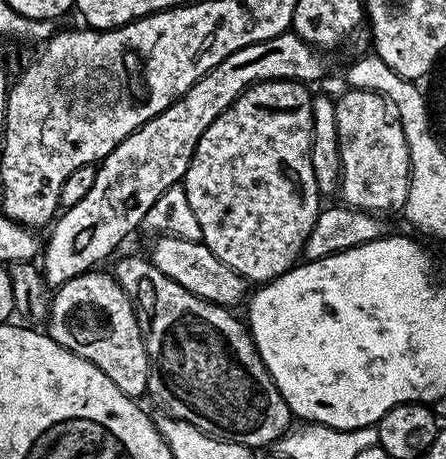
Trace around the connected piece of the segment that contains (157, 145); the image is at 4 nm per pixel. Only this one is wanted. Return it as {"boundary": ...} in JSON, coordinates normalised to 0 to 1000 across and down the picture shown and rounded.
{"boundary":[[[652,63],[621,81],[603,81],[603,89],[549,98],[549,107],[513,115],[513,124],[496,133],[496,142],[453,163],[404,216],[379,229],[379,237],[370,237],[359,251],[345,251],[334,266],[309,277],[289,298],[280,298],[280,307],[271,307],[271,316],[262,316],[262,325],[253,325],[253,333],[244,333],[244,342],[235,342],[213,364],[217,386],[209,394],[209,412],[200,412],[200,420],[177,444],[148,453],[121,479],[112,497],[114,514],[101,521],[101,536],[92,547],[92,588],[108,627],[130,630],[164,603],[220,584],[229,564],[244,562],[303,501],[321,495],[325,464],[334,464],[334,455],[343,455],[343,447],[352,447],[352,438],[377,416],[408,401],[433,333],[442,325],[442,307],[451,307],[451,290],[460,290],[460,281],[478,272],[478,264],[487,264],[487,255],[496,255],[504,237],[520,233],[547,198],[558,196],[570,181],[614,172],[661,172],[668,181],[704,183],[704,172],[720,170],[733,155],[724,120],[722,109],[686,94]]]}

